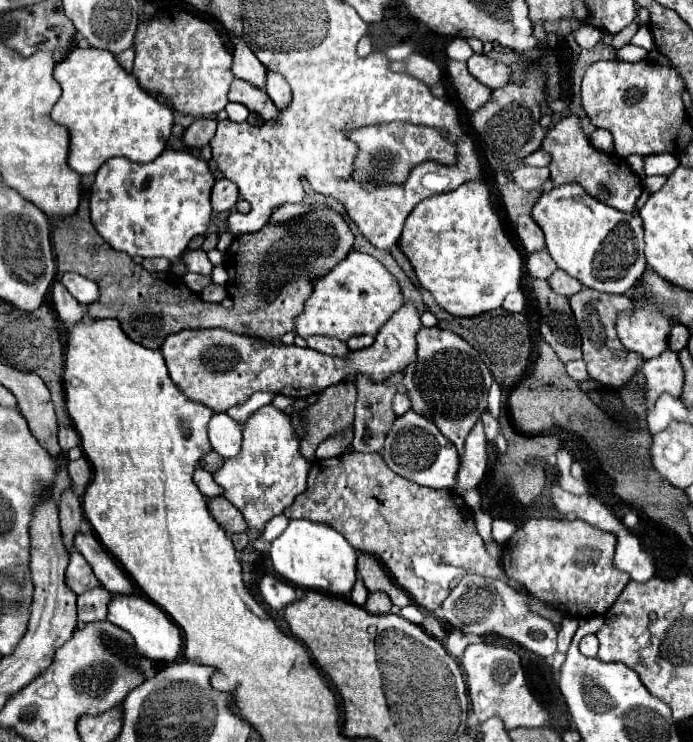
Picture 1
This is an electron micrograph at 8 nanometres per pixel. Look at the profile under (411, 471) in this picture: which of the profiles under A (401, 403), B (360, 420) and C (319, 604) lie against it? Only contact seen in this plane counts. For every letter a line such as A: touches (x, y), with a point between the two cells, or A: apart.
A: touches (404, 413)
B: touches (387, 434)
C: apart

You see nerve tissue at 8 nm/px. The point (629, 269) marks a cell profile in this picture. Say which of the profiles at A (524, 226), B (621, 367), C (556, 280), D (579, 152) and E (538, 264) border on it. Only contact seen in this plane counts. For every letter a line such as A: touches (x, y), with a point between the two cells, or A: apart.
A: touches (541, 231)
B: touches (605, 293)
C: touches (571, 276)
D: touches (594, 197)
E: touches (552, 259)

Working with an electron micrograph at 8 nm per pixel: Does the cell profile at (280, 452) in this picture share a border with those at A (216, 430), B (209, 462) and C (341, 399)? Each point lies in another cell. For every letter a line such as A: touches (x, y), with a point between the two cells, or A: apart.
A: touches (241, 444)
B: touches (220, 467)
C: touches (301, 454)

